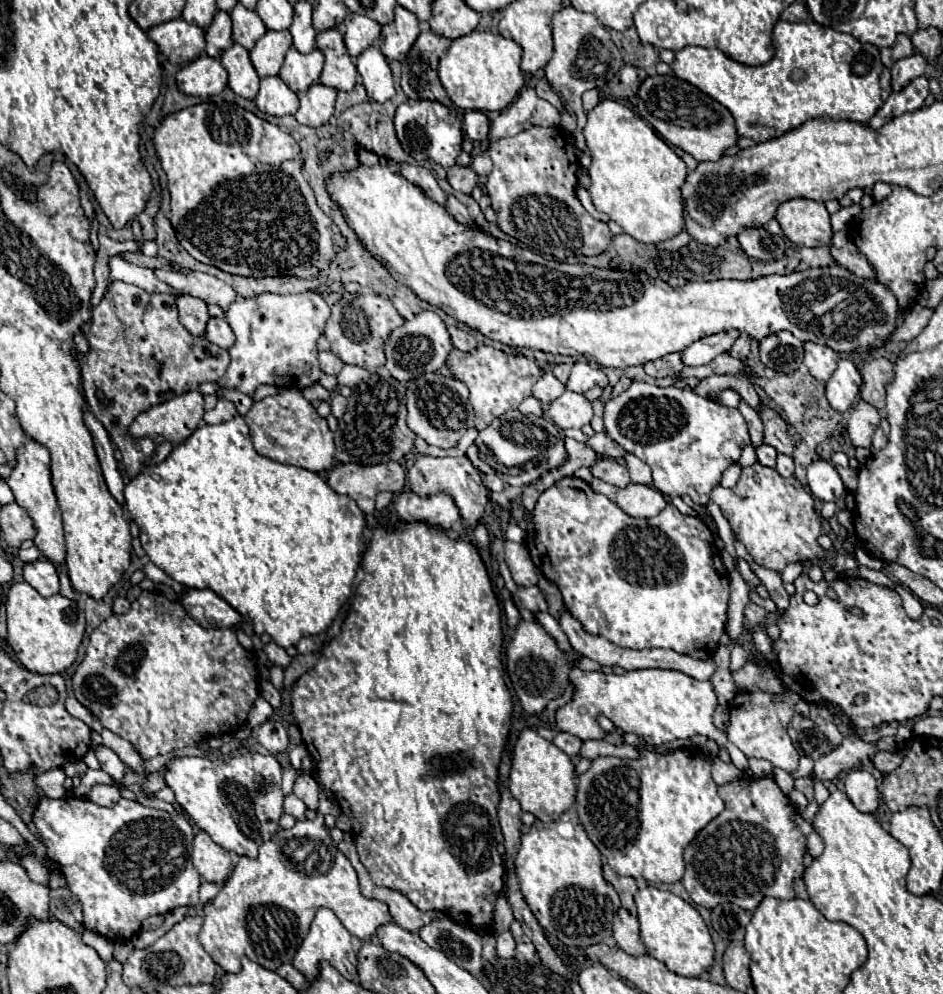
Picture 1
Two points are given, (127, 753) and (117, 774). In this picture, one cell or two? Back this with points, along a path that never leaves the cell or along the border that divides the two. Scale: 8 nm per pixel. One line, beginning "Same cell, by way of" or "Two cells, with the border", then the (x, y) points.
Two cells, with the border (103, 744), (117, 753), (127, 769)

